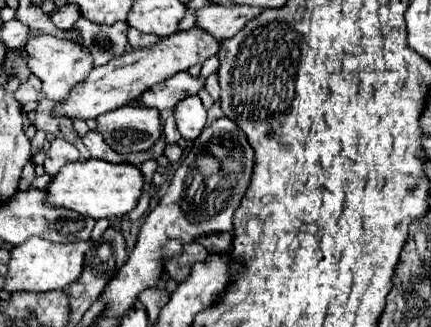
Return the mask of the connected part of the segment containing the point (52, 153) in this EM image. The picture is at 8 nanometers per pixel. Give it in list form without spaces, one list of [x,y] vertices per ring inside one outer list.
[[[54,139],[50,143],[50,149],[48,149],[46,159],[44,159],[46,173],[56,175],[60,171],[60,167],[64,167],[70,161],[78,161],[78,149],[64,139]]]

